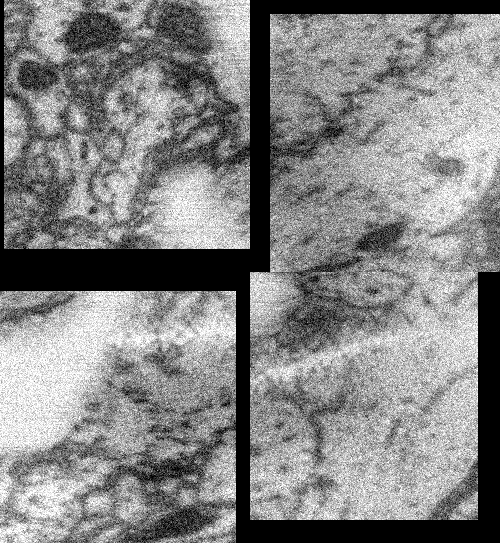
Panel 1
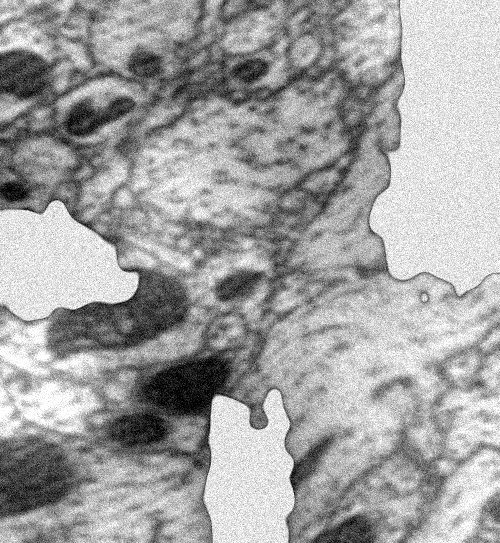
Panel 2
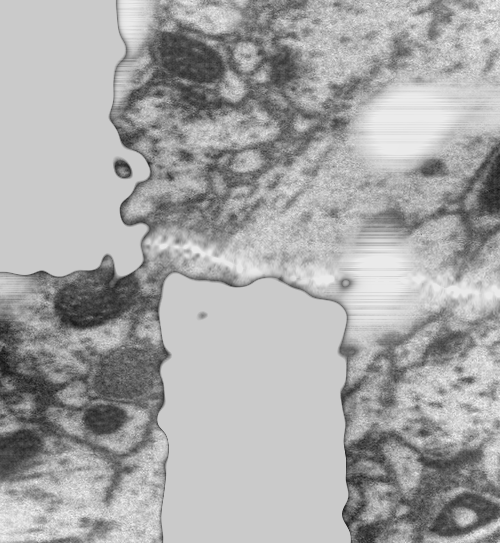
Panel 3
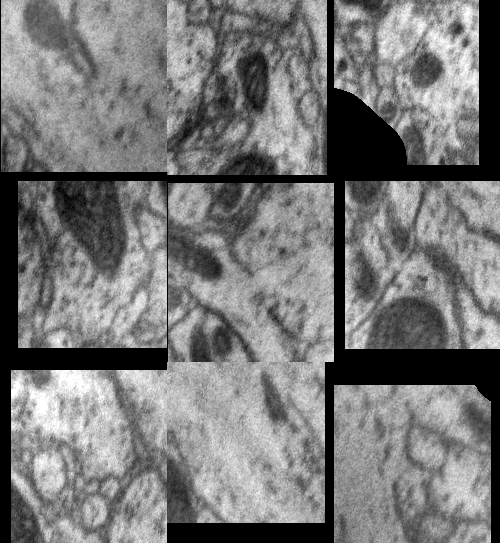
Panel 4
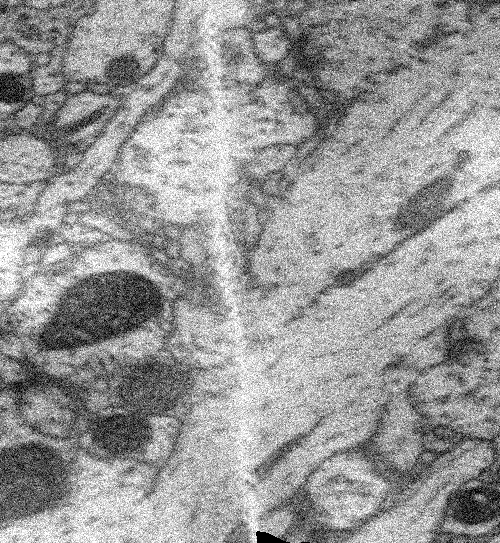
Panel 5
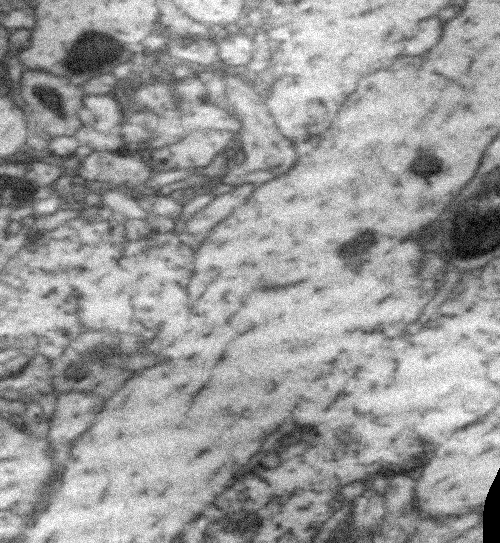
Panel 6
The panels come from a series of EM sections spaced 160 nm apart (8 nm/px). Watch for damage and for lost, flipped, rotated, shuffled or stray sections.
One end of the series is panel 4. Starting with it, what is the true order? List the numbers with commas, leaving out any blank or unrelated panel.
4, 2, 5, 3, 1, 6

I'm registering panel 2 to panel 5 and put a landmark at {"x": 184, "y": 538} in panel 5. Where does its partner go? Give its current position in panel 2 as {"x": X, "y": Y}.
{"x": 191, "y": 531}

